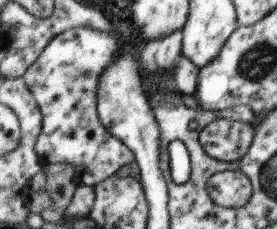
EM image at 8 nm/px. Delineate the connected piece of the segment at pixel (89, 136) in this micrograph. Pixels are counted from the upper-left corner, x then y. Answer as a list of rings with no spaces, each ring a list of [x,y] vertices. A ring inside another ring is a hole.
[[[87,27],[72,28],[56,36],[23,76],[35,100],[40,105],[44,120],[44,128],[36,142],[36,151],[43,165],[72,164],[77,169],[78,182],[93,188],[117,174],[119,168],[136,160],[135,153],[131,152],[122,140],[113,136],[113,133],[110,133],[101,122],[97,109],[100,76],[109,63],[114,63],[118,59],[117,54],[121,52],[121,46],[125,46],[125,50],[133,50],[133,46],[119,42],[117,34],[96,31]]]

